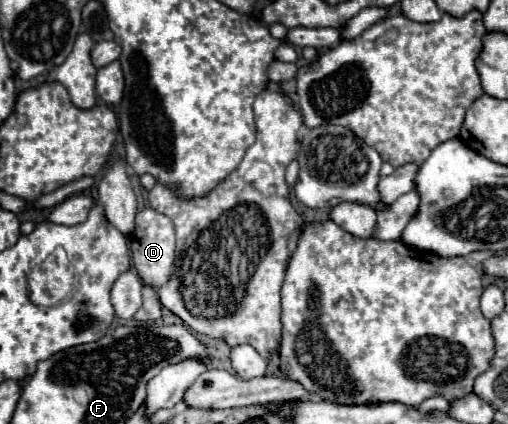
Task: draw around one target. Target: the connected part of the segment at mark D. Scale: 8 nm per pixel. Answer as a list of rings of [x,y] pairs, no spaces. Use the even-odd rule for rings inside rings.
[[[144,208],[142,212],[136,214],[136,230],[134,236],[130,238],[130,248],[132,248],[132,264],[136,266],[138,276],[142,278],[144,284],[158,288],[170,278],[170,270],[174,264],[174,224],[168,216],[156,212],[154,208]]]

